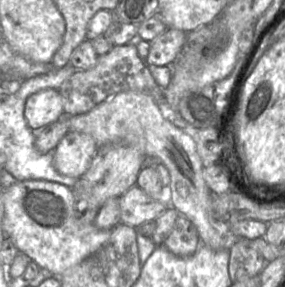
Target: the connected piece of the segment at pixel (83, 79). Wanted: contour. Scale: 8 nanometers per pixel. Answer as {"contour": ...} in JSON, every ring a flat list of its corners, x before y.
{"contour":[[132,42,114,46,107,54,99,56,92,68,77,70,58,90,63,99,64,113,70,116,85,114,100,103,124,91,136,91,150,96,163,114,169,118,171,118,171,113,175,113,165,99,164,89,157,85,146,62,140,58]]}

